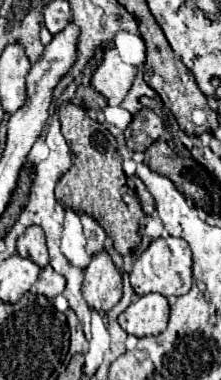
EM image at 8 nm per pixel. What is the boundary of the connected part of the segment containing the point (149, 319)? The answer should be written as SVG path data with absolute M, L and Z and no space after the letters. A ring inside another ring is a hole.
M148 293L142 297L134 297L132 305L120 313L120 327L136 337L160 335L168 325L170 305L168 299L160 293Z

